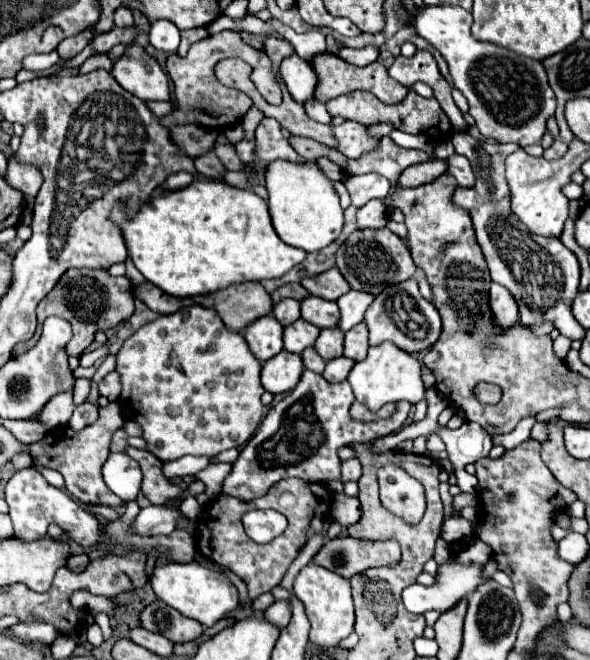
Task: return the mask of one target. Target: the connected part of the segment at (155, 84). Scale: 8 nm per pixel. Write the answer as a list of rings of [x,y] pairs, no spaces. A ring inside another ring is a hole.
[[[140,45],[126,47],[124,55],[114,63],[114,79],[142,101],[170,101],[168,77],[158,61]]]

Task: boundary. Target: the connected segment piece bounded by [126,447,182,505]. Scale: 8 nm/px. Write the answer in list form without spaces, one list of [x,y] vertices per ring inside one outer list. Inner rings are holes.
[[[128,447],[126,453],[138,461],[138,465],[144,473],[142,493],[150,499],[150,503],[164,505],[166,501],[170,501],[182,493],[182,489],[178,485],[174,485],[170,479],[164,477],[162,461],[158,461],[158,457],[150,455],[148,451],[136,449],[136,447]]]

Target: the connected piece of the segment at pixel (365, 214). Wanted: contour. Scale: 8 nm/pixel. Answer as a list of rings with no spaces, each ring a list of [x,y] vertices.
[[[372,199],[358,209],[358,229],[380,229],[388,221],[388,209],[382,199]]]

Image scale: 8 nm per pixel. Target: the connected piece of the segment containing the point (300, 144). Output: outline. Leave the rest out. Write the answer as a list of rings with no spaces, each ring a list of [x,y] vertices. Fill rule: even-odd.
[[[290,137],[290,145],[296,149],[296,153],[308,161],[312,159],[320,159],[320,157],[328,157],[330,161],[339,165],[342,169],[345,169],[348,158],[345,156],[345,161],[340,161],[338,157],[338,151],[336,149],[330,149],[328,145],[322,145],[310,137]]]

